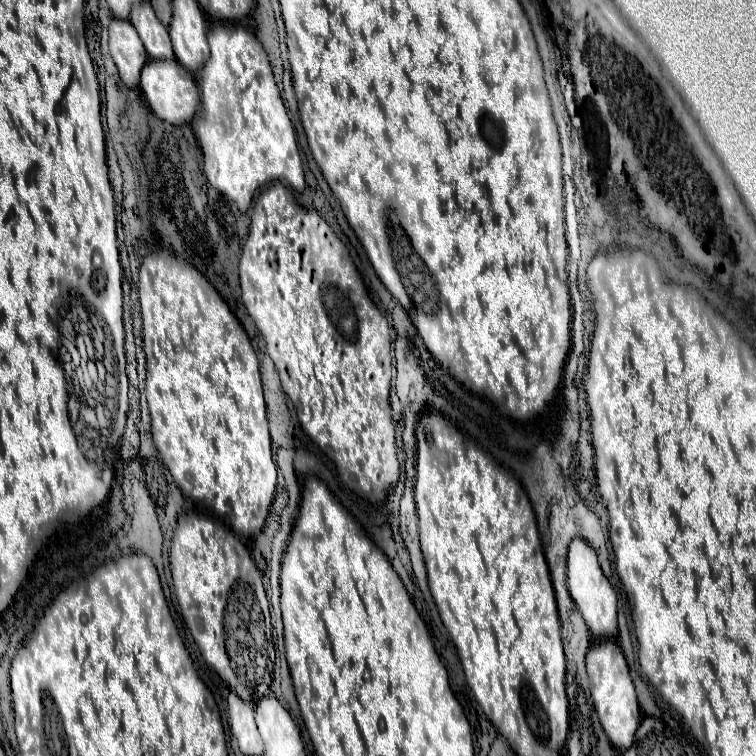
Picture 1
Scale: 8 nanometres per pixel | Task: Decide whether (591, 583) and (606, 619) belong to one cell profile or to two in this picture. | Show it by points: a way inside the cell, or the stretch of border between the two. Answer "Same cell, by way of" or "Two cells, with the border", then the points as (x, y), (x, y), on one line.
Same cell, by way of (607, 607)

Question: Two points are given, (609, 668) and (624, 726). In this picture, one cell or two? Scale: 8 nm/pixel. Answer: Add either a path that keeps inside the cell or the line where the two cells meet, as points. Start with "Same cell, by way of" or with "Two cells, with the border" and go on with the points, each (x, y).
Same cell, by way of (606, 698), (614, 710)

